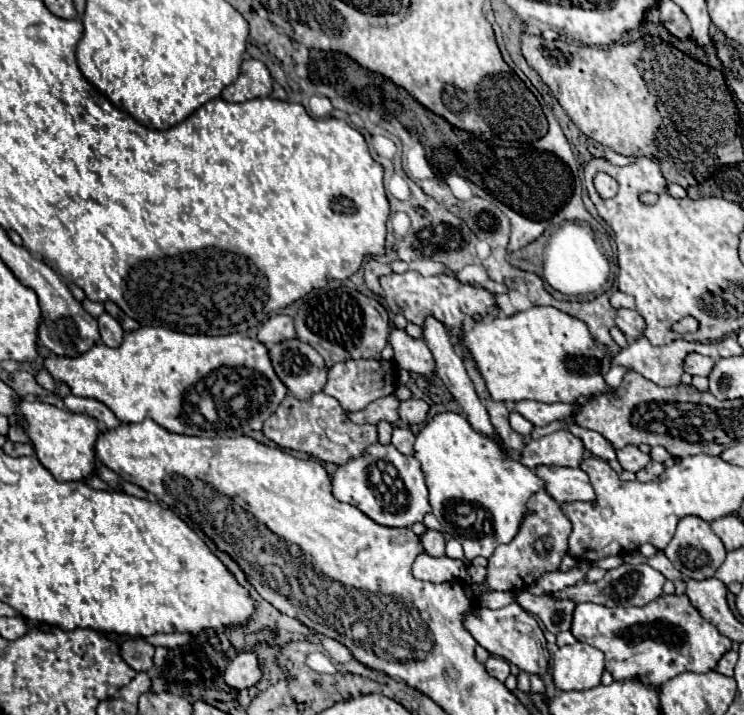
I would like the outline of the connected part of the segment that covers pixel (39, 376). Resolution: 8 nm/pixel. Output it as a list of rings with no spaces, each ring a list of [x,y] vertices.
[[[42,370],[37,372],[35,378],[43,388],[48,390],[50,393],[57,395],[57,385],[52,376],[46,371]]]

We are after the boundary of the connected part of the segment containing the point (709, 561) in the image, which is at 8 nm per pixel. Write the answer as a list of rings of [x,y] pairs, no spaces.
[[[685,516],[685,518],[679,520],[677,532],[675,532],[673,540],[667,544],[667,548],[663,552],[673,562],[673,566],[679,572],[683,572],[685,578],[693,578],[693,580],[713,578],[717,568],[725,562],[725,556],[727,556],[727,550],[725,550],[723,542],[715,536],[711,526],[697,516]]]

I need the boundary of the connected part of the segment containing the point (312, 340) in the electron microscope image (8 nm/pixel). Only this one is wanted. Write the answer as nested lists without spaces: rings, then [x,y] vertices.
[[[347,286],[317,290],[305,296],[305,300],[301,298],[301,306],[295,316],[297,338],[311,344],[323,356],[327,368],[349,358],[379,358],[389,340],[391,324],[389,318],[385,322],[377,308],[377,300],[367,298],[365,294]]]

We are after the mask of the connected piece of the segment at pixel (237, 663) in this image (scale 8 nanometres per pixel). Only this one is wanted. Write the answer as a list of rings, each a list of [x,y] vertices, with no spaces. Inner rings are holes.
[[[251,650],[251,652],[241,652],[237,654],[227,670],[225,670],[225,682],[231,686],[231,688],[251,688],[255,686],[259,680],[261,680],[261,666],[259,666],[259,658],[257,654]]]

